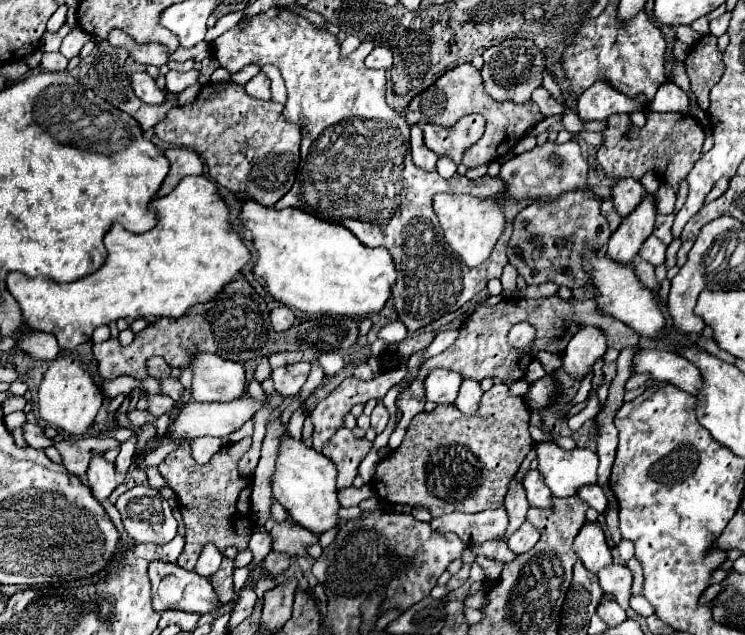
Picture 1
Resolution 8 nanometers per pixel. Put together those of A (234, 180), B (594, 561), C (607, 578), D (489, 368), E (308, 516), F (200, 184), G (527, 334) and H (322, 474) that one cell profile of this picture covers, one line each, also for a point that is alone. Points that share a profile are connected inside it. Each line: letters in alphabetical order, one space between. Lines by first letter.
A
B
C
D
E H
F
G

